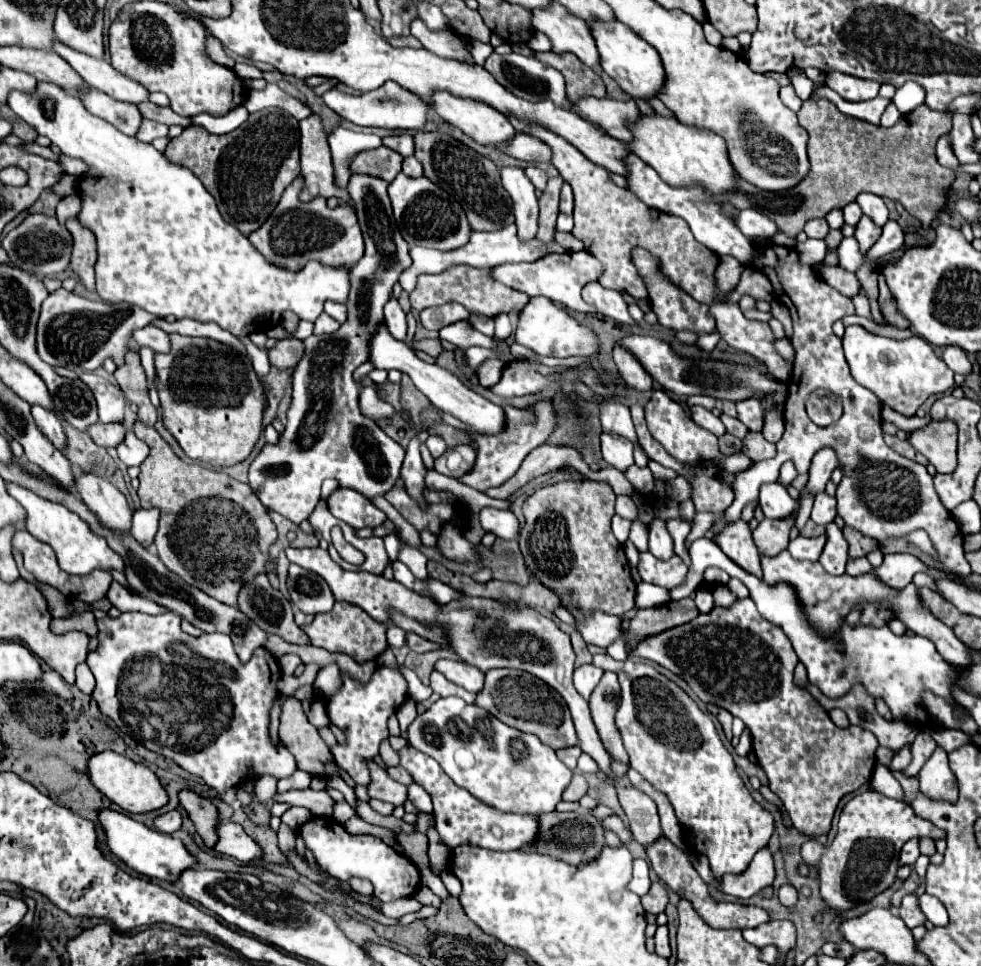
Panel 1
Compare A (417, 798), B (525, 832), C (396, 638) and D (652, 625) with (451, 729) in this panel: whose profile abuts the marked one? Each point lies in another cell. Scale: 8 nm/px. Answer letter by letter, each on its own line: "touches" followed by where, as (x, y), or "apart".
A: apart
B: touches (466, 789)
C: apart
D: apart

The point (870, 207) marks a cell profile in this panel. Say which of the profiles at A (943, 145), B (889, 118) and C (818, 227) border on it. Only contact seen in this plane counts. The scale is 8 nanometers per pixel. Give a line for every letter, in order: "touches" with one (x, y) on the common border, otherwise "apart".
A: apart
B: apart
C: apart

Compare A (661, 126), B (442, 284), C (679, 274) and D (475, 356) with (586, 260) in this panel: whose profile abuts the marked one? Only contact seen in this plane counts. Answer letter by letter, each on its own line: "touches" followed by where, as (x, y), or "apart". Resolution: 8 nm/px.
A: apart
B: touches (507, 285)
C: touches (597, 259)
D: apart

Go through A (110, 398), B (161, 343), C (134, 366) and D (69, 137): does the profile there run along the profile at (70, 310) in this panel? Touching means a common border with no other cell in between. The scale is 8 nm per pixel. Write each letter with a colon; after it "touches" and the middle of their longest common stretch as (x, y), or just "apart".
A: touches (88, 372)
B: touches (137, 329)
C: touches (124, 356)
D: touches (132, 303)

